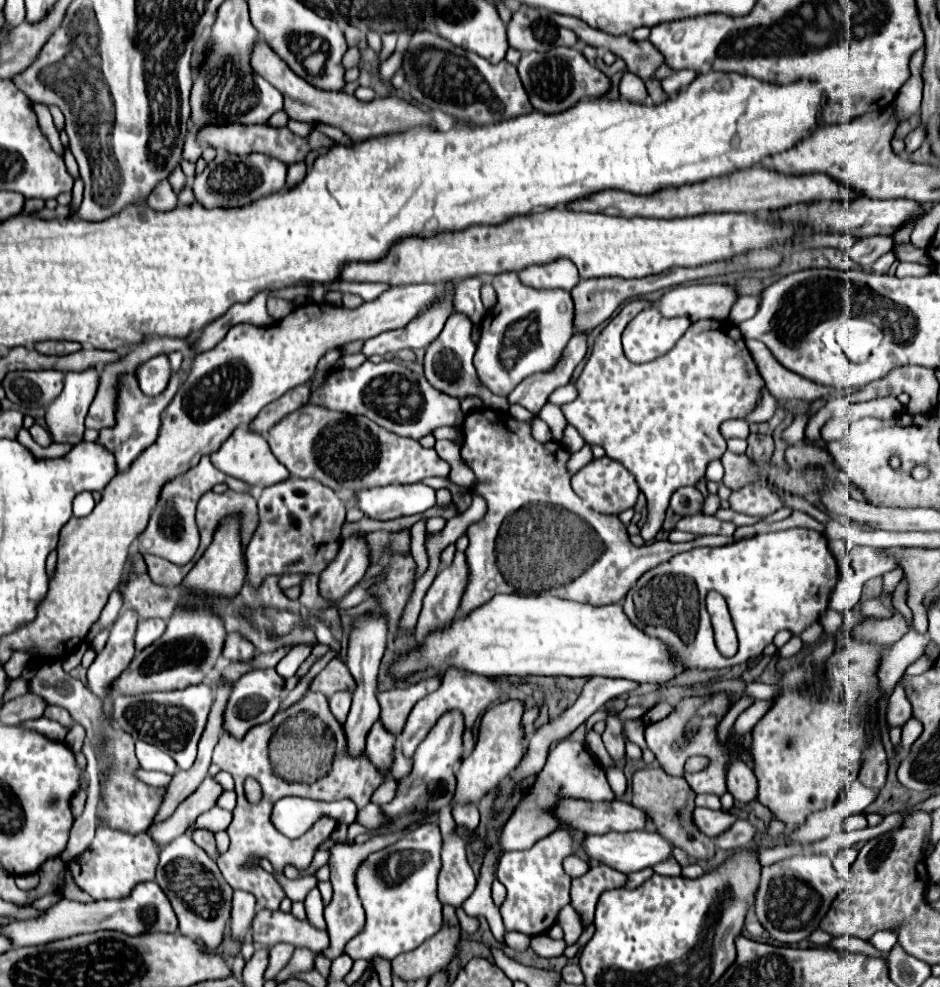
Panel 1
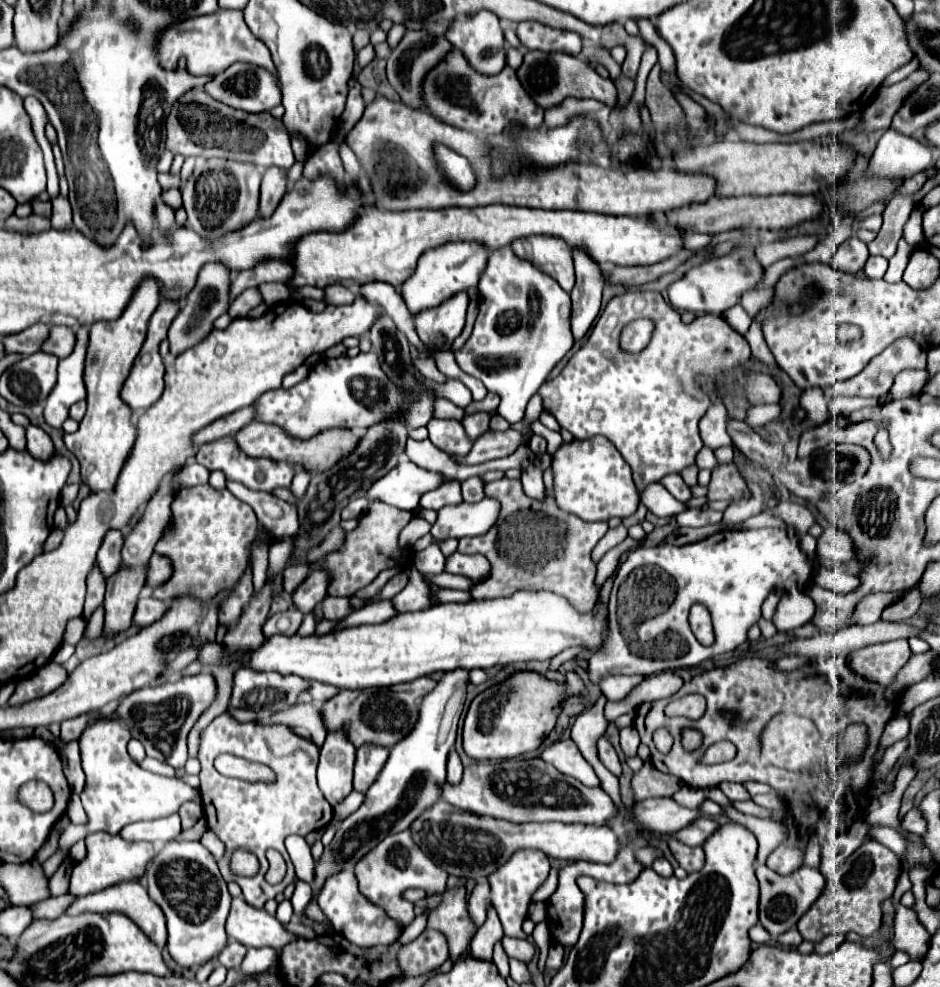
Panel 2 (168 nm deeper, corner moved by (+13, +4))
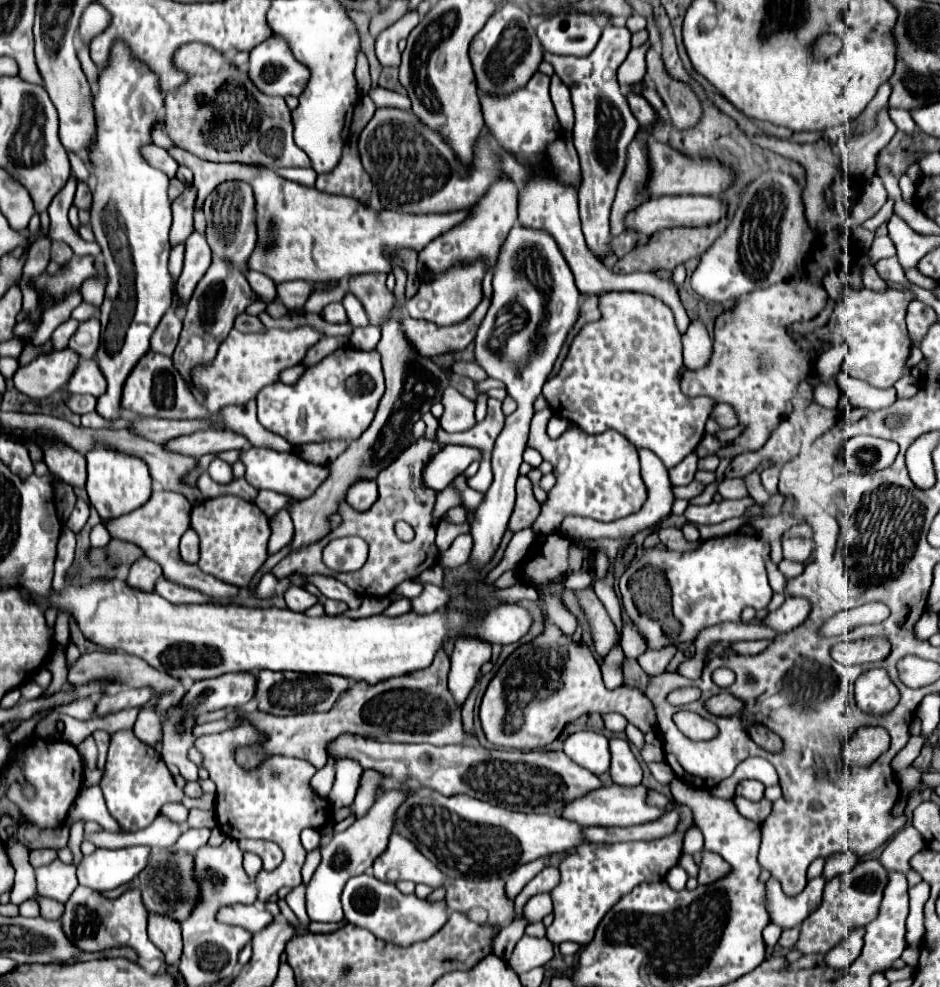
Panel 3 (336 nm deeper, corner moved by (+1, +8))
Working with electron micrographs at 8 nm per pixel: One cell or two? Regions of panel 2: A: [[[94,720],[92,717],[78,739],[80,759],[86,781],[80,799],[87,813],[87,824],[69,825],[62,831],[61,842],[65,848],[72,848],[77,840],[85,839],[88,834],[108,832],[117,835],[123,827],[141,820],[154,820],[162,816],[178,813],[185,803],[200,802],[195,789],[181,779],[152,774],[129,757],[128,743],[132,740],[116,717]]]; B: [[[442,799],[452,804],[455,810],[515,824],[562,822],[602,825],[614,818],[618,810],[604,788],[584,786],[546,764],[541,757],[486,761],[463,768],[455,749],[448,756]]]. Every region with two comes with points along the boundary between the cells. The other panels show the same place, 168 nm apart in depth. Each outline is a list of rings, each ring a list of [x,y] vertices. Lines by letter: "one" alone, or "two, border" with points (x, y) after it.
A: one
B: two, border (464, 768), (462, 778), (458, 784), (452, 785), (446, 781)

